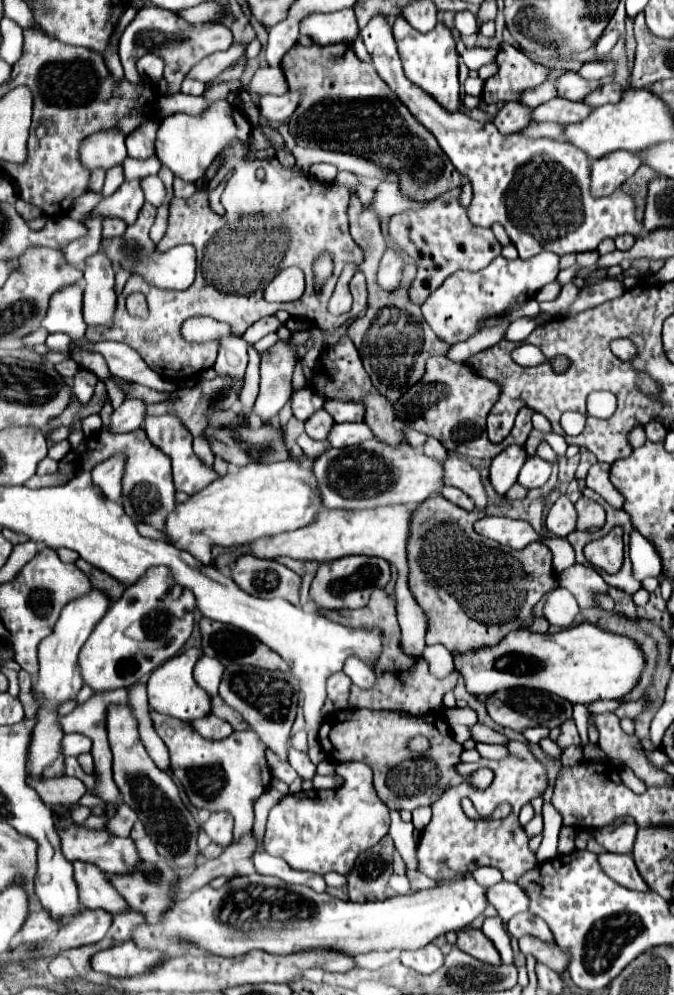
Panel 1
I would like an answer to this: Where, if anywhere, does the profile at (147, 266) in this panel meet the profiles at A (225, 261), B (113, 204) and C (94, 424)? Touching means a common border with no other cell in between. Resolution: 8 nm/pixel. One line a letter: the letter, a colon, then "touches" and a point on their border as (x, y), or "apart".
A: touches (171, 289)
B: touches (137, 215)
C: apart

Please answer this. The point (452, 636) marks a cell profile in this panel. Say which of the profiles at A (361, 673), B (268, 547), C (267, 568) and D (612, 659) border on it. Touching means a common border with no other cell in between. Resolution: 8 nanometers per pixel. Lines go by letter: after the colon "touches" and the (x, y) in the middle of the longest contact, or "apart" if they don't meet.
A: apart
B: touches (408, 538)
C: apart
D: touches (500, 640)

